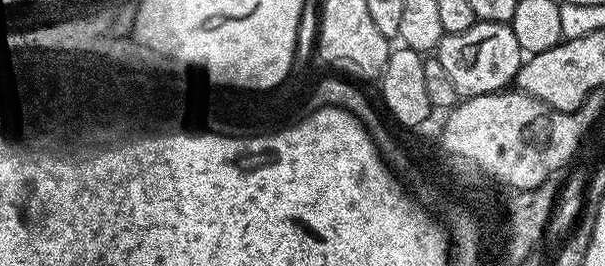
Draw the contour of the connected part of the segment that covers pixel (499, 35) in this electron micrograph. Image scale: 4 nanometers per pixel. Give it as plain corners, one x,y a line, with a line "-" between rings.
478,20
473,28
465,28
465,32
444,34
437,57
445,67
453,88
457,88
460,99
497,94
508,89
525,61
523,49
521,44
517,44
511,25

